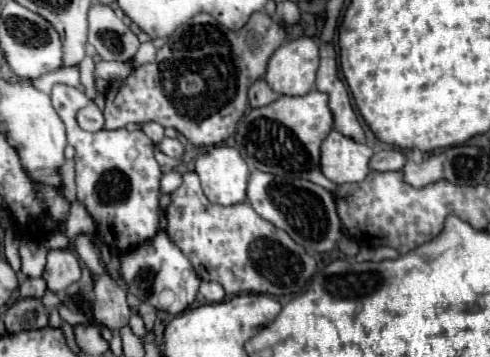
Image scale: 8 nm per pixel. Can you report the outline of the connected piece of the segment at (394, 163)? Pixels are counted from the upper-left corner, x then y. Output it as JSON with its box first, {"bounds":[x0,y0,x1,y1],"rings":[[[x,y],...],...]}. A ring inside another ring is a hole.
{"bounds":[371,149,405,171],"rings":[[[387,149],[387,151],[377,151],[375,157],[371,159],[371,169],[375,171],[399,171],[405,165],[405,153]]]}

